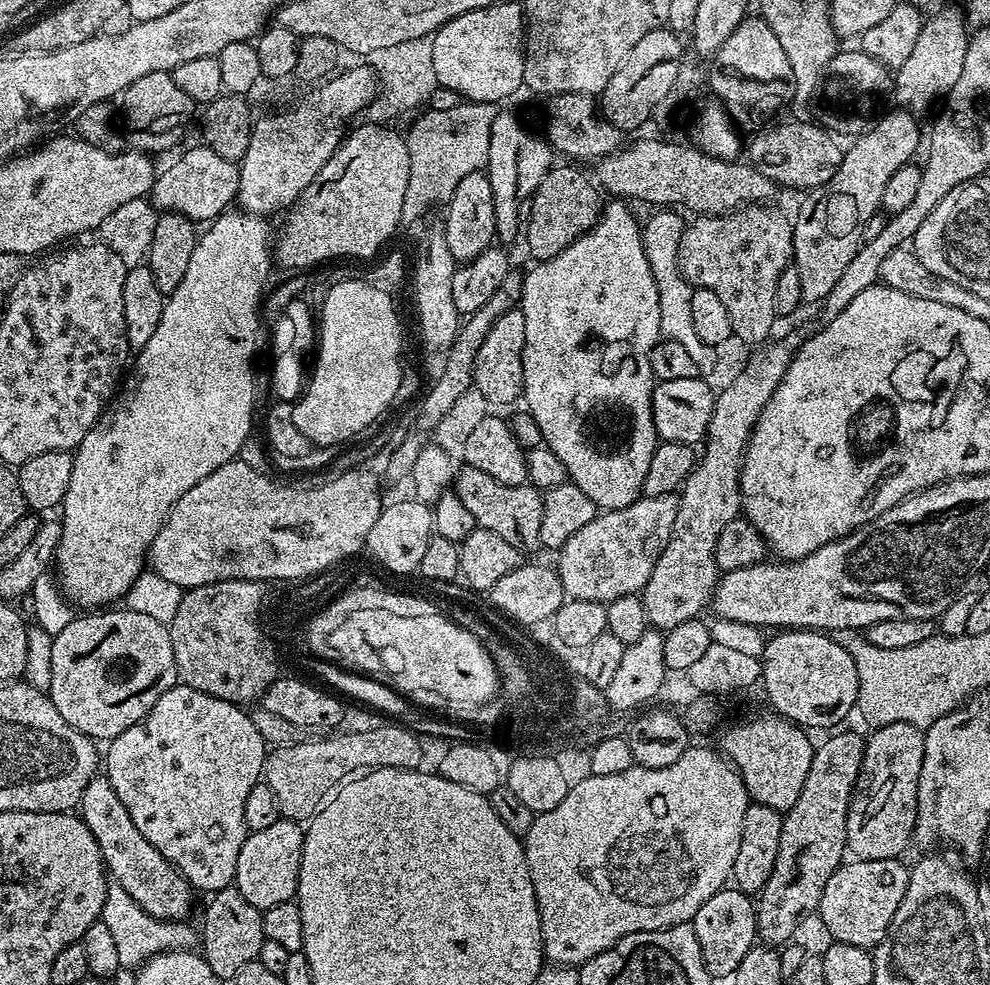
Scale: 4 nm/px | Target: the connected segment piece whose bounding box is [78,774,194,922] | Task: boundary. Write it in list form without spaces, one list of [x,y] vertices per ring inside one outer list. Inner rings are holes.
[[[97,774],[90,782],[86,782],[86,790],[82,790],[82,798],[78,805],[78,814],[90,826],[90,834],[94,834],[94,842],[102,850],[104,867],[111,879],[146,914],[159,920],[174,920],[184,922],[192,912],[192,895],[194,889],[187,878],[172,865],[142,834],[138,834],[138,826],[130,819],[126,806],[122,806],[122,798],[114,794],[114,786],[109,782],[107,775]]]

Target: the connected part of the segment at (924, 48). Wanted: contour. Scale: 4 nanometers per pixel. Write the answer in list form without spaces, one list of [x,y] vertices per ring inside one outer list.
[[[941,6],[935,9],[925,19],[922,34],[918,34],[918,43],[914,45],[910,58],[902,67],[895,69],[894,93],[904,103],[901,105],[912,110],[924,108],[931,100],[939,101],[947,96],[958,82],[962,66],[966,62],[970,28],[966,23],[965,13],[959,7],[956,8]]]

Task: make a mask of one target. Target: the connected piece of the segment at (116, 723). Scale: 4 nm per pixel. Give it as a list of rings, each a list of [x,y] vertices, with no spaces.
[[[96,610],[91,614],[77,615],[61,633],[53,635],[52,649],[50,650],[50,686],[46,690],[48,697],[54,702],[54,706],[58,706],[58,714],[62,714],[65,722],[74,726],[74,730],[92,737],[97,742],[110,742],[118,734],[122,734],[122,730],[130,730],[130,726],[139,722],[151,710],[154,702],[158,702],[158,698],[162,698],[162,694],[166,694],[166,690],[170,690],[178,682],[176,663],[174,662],[174,646],[168,633],[168,625],[157,622],[155,618],[150,618],[146,614],[127,610],[121,610],[121,612],[108,611],[112,610]]]

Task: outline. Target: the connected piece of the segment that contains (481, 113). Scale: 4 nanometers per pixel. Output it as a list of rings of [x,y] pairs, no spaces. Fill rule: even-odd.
[[[465,101],[449,110],[427,109],[413,124],[405,135],[411,176],[402,202],[403,225],[416,223],[426,206],[446,206],[462,178],[487,167],[490,130],[499,111],[495,104]]]

